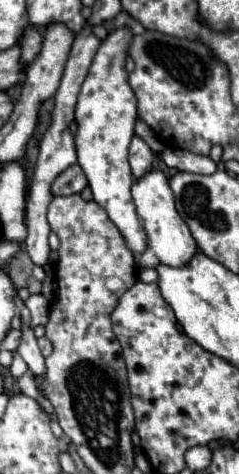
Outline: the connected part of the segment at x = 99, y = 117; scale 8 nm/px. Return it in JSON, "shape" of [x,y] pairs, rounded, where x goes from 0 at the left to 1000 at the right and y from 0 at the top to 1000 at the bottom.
{"shape":[[[473,61],[473,70],[406,103],[381,146],[339,179],[331,213],[314,230],[322,255],[322,344],[347,352],[389,420],[448,445],[456,462],[498,479],[531,517],[556,534],[615,525],[615,496],[573,458],[573,441],[548,420],[548,352],[531,348],[531,314],[556,289],[556,268],[573,255],[573,213],[556,188],[531,175],[523,120],[556,70],[540,61]]]}

